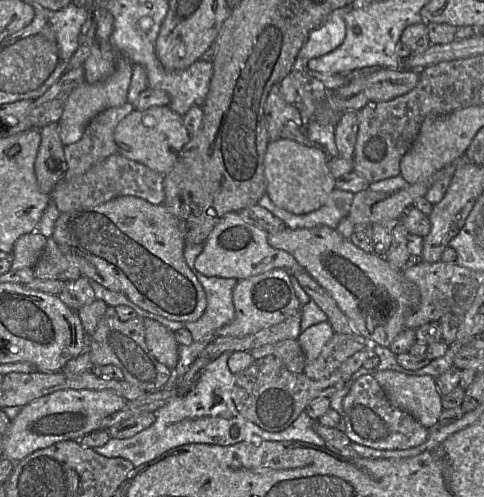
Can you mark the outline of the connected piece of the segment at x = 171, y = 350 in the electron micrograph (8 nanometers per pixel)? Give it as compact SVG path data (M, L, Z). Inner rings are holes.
M144 318L145 341L158 362L169 369L175 369L179 359L179 344L174 333L159 322Z

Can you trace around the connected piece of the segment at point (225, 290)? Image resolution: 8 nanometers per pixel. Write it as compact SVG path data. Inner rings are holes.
M204 244L186 245L184 258L189 268L201 283L207 300L203 315L194 322L184 326L191 333L194 342L210 343L216 338L216 332L229 324L235 317L233 289L238 280L234 278L208 277L195 267L195 259L204 249Z

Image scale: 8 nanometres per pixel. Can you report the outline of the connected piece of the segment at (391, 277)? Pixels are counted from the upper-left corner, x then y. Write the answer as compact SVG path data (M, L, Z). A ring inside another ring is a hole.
M325 225L306 229L284 229L269 233L269 244L291 254L314 280L335 300L352 327L368 343L389 348L405 329L405 318L420 302L416 284L407 280L403 270L392 267L384 256L366 253Z

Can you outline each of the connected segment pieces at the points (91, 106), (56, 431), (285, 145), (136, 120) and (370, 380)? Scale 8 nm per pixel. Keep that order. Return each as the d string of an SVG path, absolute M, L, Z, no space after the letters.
M115 50L115 70L112 75L94 84L89 84L85 81L72 91L59 120L59 133L64 146L78 142L89 123L99 113L109 108L120 107L127 102L133 66L134 63L127 54L122 54Z
M59 390L38 398L21 408L20 413L11 420L3 439L3 456L12 462L20 462L36 450L46 448L63 440L78 441L82 436L100 429L104 418L122 410L126 400L110 390Z
M290 139L270 141L265 158L266 195L279 208L293 214L307 214L319 209L335 189L335 177L329 167L329 156L316 145L304 145Z
M168 105L154 106L146 110L134 109L118 124L114 132L114 140L119 154L162 175L171 170L179 152L190 138L189 132L184 126L183 117Z
M370 374L359 377L343 400L345 434L355 443L378 450L404 450L423 444L429 430L411 414L393 406L385 392Z

